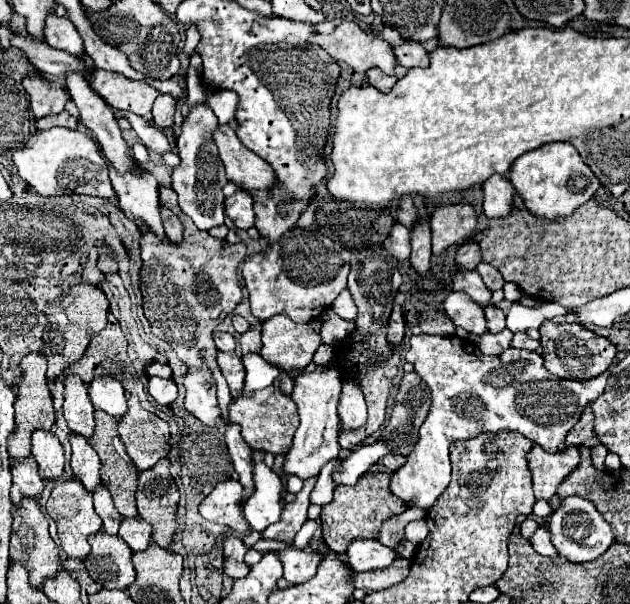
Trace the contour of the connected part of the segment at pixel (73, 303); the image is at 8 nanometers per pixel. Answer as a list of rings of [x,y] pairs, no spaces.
[[[79,283],[69,287],[69,293],[51,303],[47,307],[47,329],[43,331],[43,343],[45,343],[45,357],[47,357],[47,379],[55,379],[57,375],[63,373],[63,369],[75,361],[79,361],[79,357],[83,357],[91,335],[99,333],[105,325],[107,325],[107,311],[109,311],[109,301],[105,297],[105,293],[91,285],[91,283]]]

